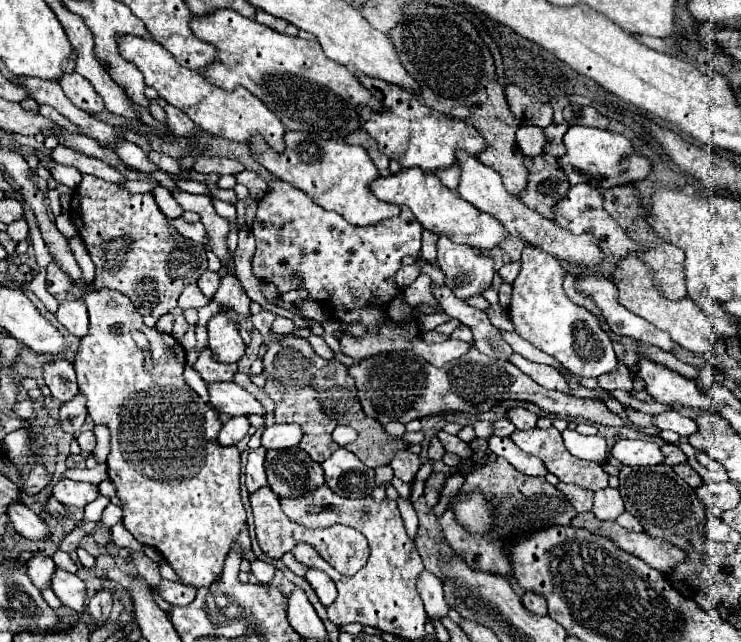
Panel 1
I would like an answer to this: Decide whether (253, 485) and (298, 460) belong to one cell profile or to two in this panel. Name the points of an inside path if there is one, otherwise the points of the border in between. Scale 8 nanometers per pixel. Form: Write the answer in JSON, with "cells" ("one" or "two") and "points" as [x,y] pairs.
{"cells":"two","points":[[266,465],[265,471],[269,475],[269,478],[267,479],[268,486]]}

